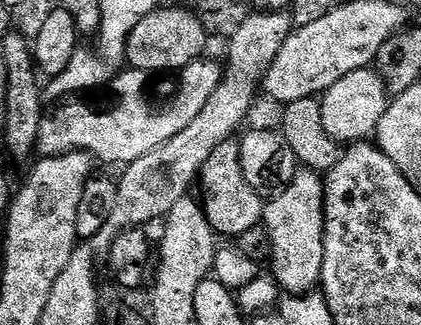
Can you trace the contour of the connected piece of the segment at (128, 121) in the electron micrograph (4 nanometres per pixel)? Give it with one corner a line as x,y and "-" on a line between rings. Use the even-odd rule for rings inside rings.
209,58
193,60
180,73
182,81
178,84
178,93
163,108
153,108
149,98
146,97
146,88
142,85
143,73
132,67
127,67
125,71
119,71
112,81
114,93
110,96
110,105
107,108
102,104
89,104
86,98
74,98
69,102
59,103
62,105
52,109
51,112
49,109
40,122
37,155
39,157
66,156
69,152
86,152
89,156
93,156
95,161
102,163
103,160
106,164
125,166
136,162
136,158
156,150
156,146
164,146
164,142
168,142
168,138
176,138
176,134
180,134
180,130
186,129
196,119
196,114
200,114
200,110
204,110
204,102
208,102
208,98
212,98
216,86
224,75
220,64
214,60
209,60

